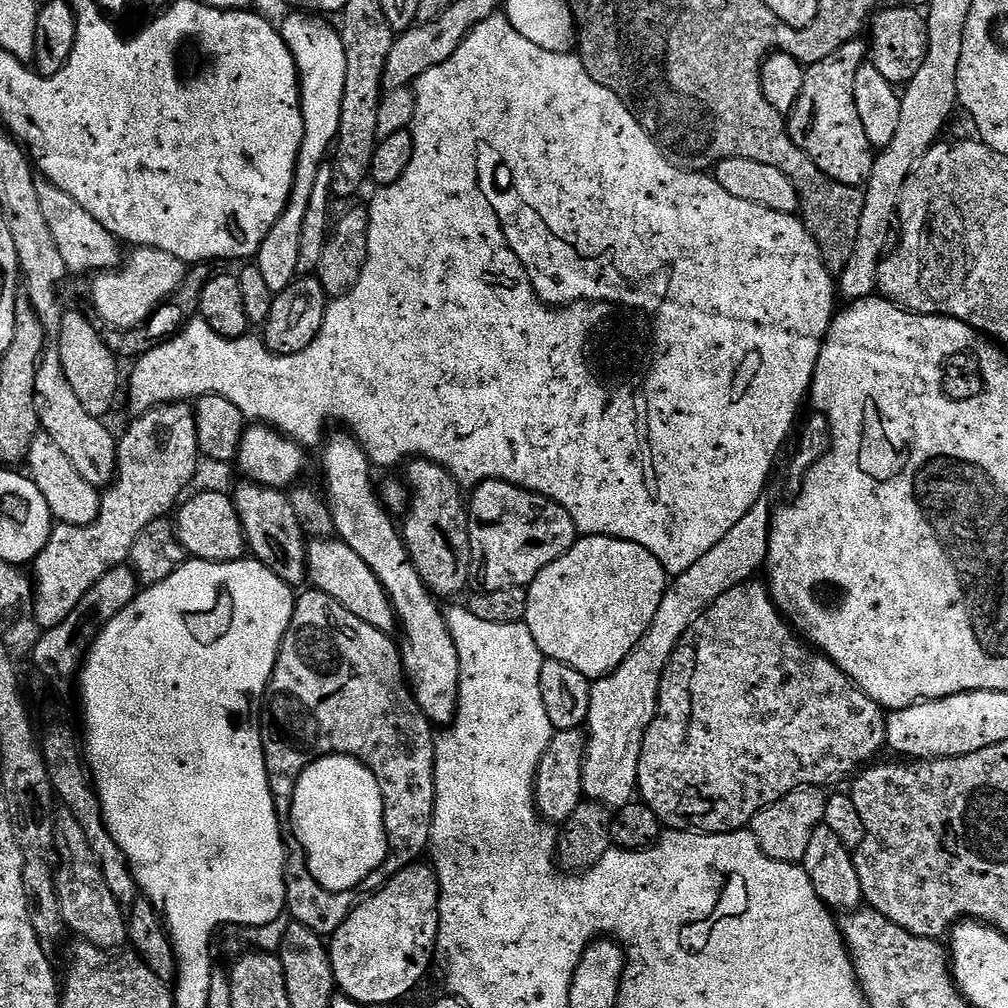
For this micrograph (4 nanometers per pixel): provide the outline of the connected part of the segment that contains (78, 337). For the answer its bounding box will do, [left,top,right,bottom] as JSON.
[58,311,121,418]

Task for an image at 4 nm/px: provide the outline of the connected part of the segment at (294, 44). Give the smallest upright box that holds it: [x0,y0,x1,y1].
[254,10,346,294]

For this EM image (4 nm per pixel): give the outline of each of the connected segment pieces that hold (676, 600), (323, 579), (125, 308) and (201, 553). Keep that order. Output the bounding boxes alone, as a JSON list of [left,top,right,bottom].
[[582,498,774,810],[308,538,397,633],[92,247,184,330],[174,492,249,564]]

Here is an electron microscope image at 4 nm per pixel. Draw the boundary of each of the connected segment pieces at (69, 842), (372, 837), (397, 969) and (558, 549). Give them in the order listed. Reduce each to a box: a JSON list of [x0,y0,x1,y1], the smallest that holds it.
[[56,814,128,950],[291,756,396,892],[330,862,440,1006],[467,480,578,592]]

